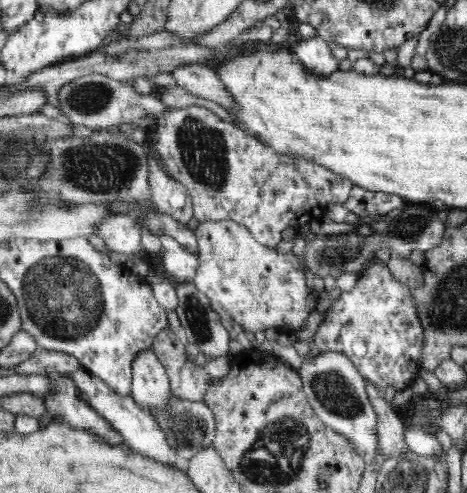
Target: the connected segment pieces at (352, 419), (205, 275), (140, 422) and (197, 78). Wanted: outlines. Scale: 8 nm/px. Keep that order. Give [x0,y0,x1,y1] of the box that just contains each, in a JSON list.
[[297,353,377,464],[192,220,318,333],[67,366,178,467],[172,63,236,114]]

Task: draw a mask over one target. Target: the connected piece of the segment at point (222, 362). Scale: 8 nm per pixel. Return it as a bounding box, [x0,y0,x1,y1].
[151,327,231,402]

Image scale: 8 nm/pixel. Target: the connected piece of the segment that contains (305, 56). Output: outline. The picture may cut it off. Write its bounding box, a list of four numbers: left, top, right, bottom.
[293,37,339,77]

